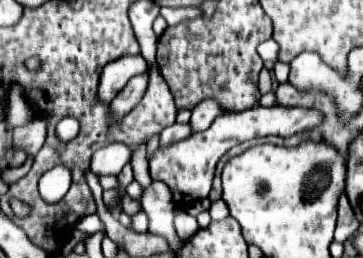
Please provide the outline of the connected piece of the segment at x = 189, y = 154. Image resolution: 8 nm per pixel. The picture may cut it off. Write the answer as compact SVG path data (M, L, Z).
M253 107L243 113L223 113L219 115L213 125L207 131L193 133L191 137L183 139L181 143L175 143L167 149L157 149L151 157L151 173L159 173L159 181L167 183L173 199L179 207L191 207L199 199L207 199L211 191L211 183L215 177L217 161L235 145L255 139L255 137L291 137L301 131L311 131L323 123L323 113L317 109L305 109L305 107Z

